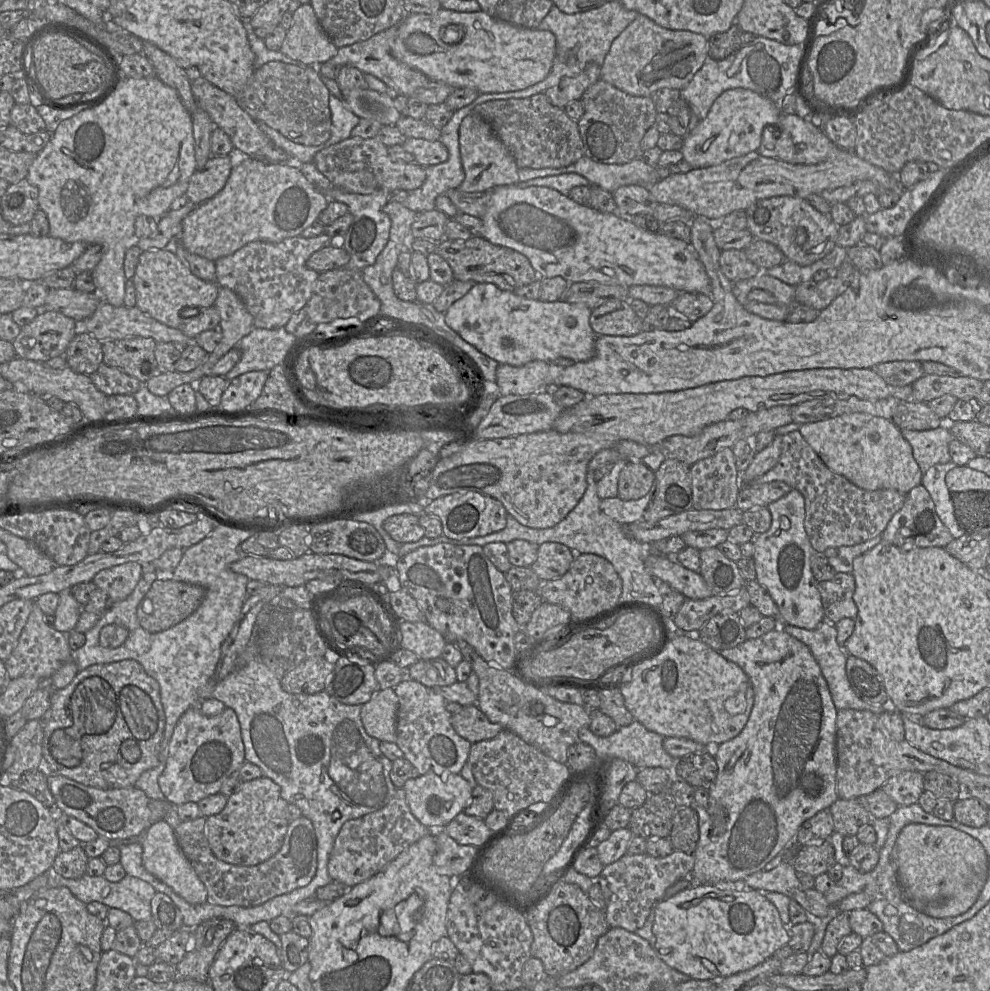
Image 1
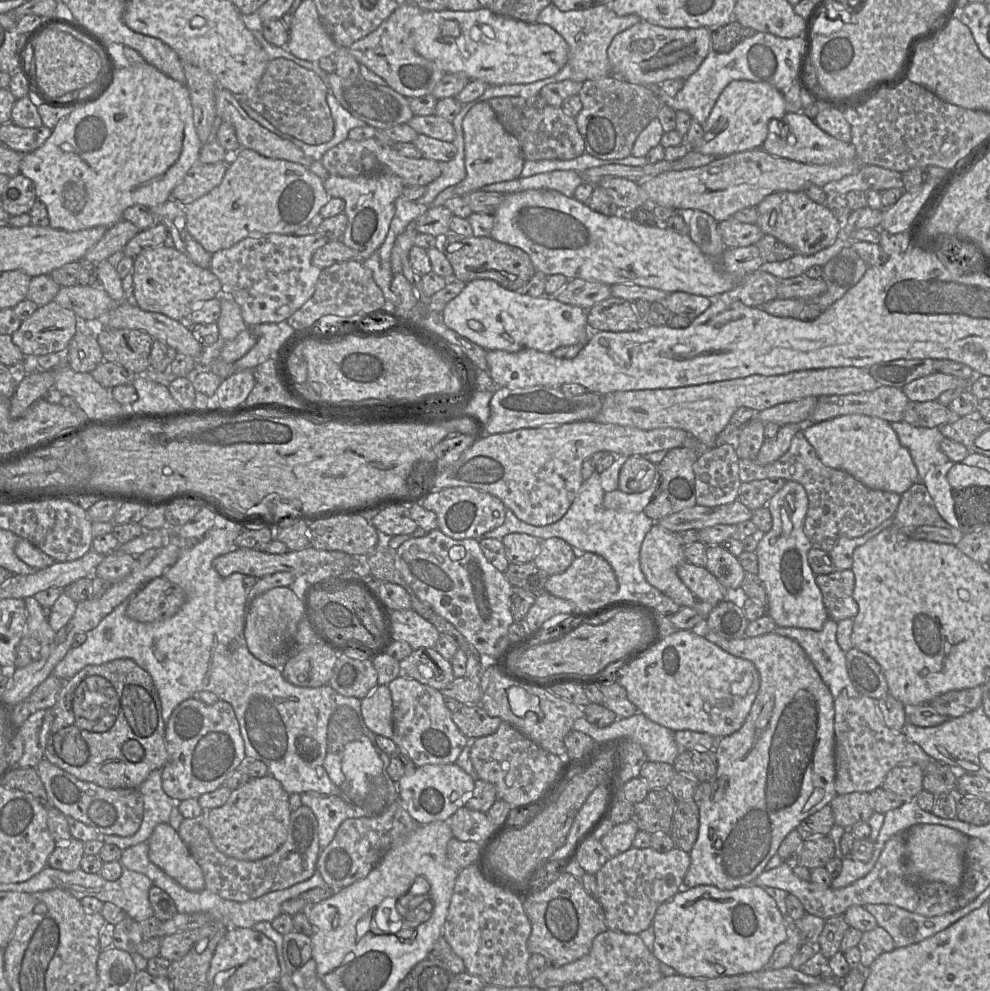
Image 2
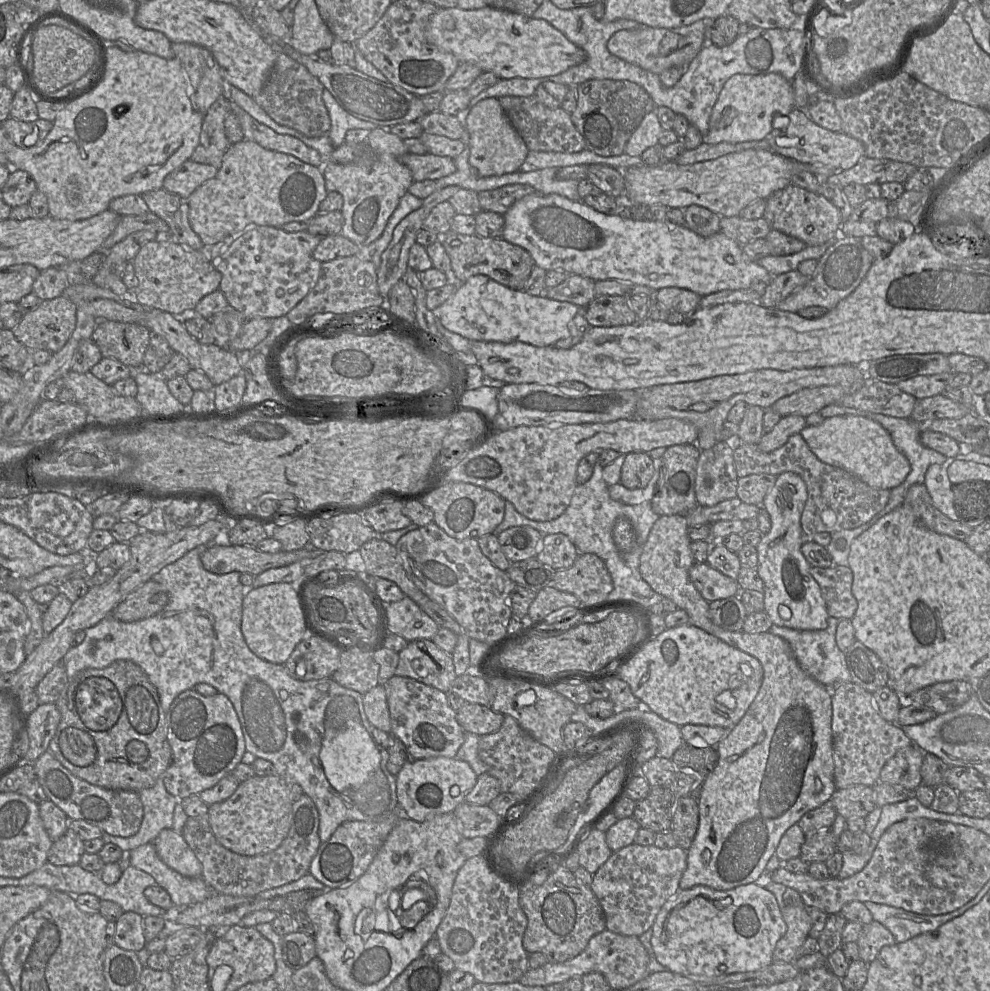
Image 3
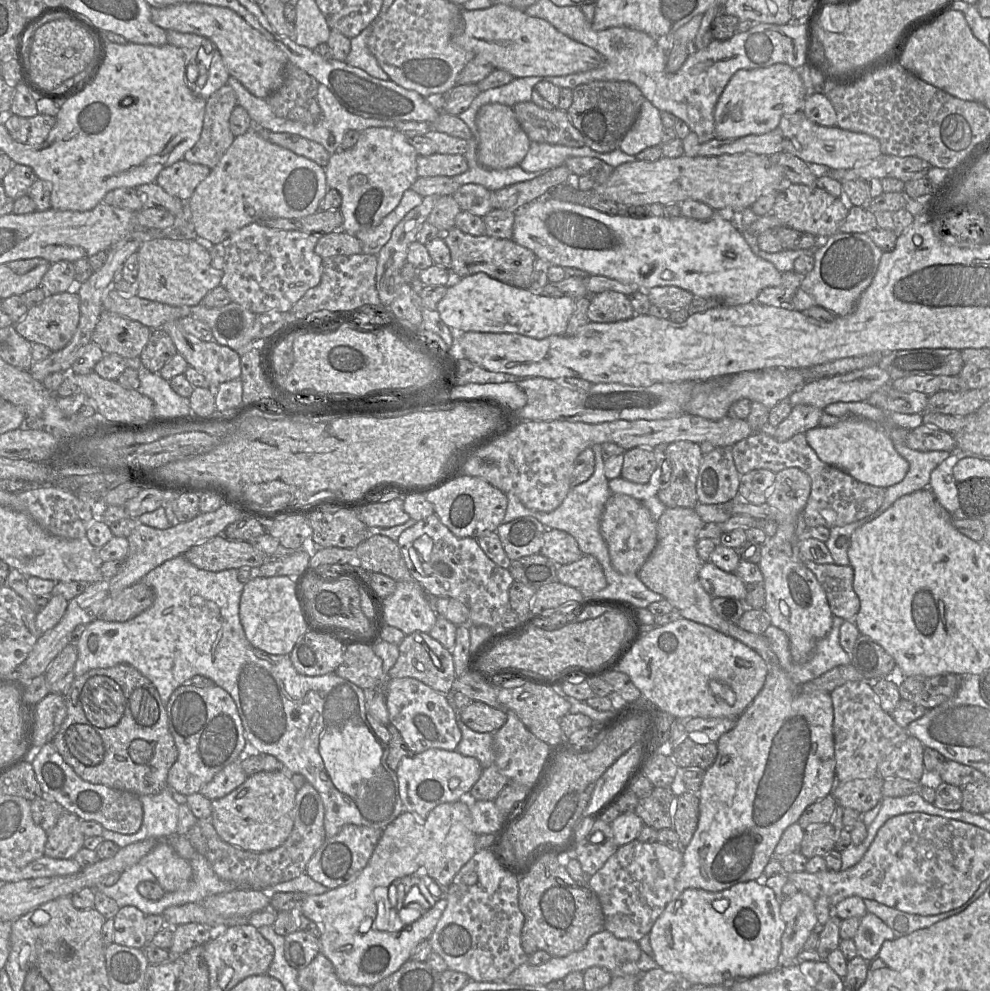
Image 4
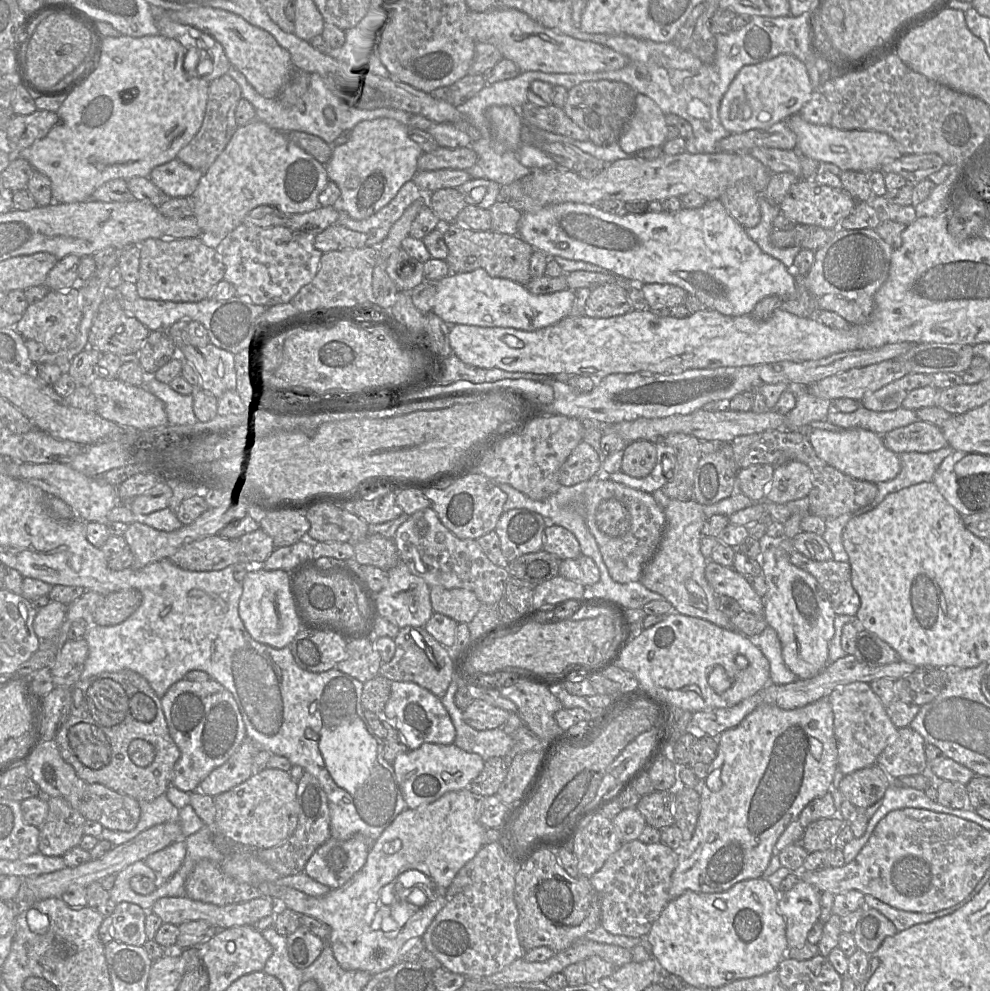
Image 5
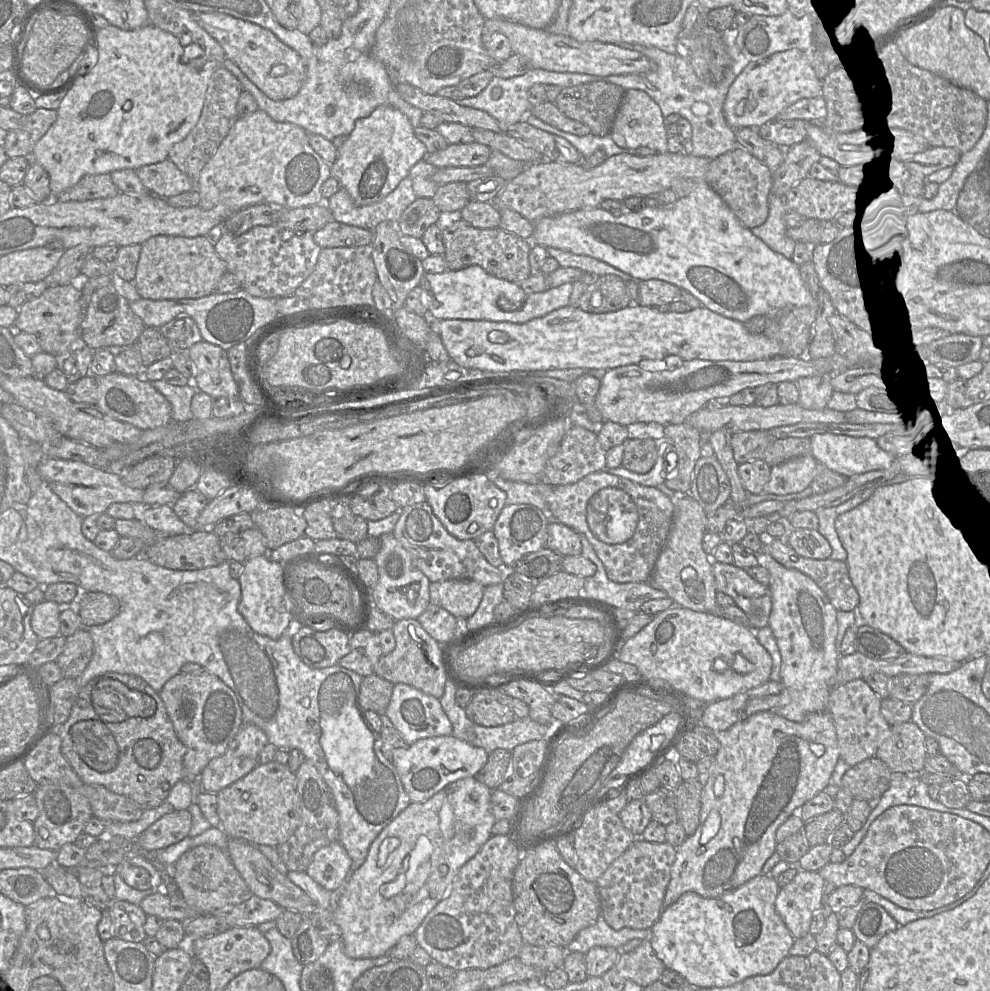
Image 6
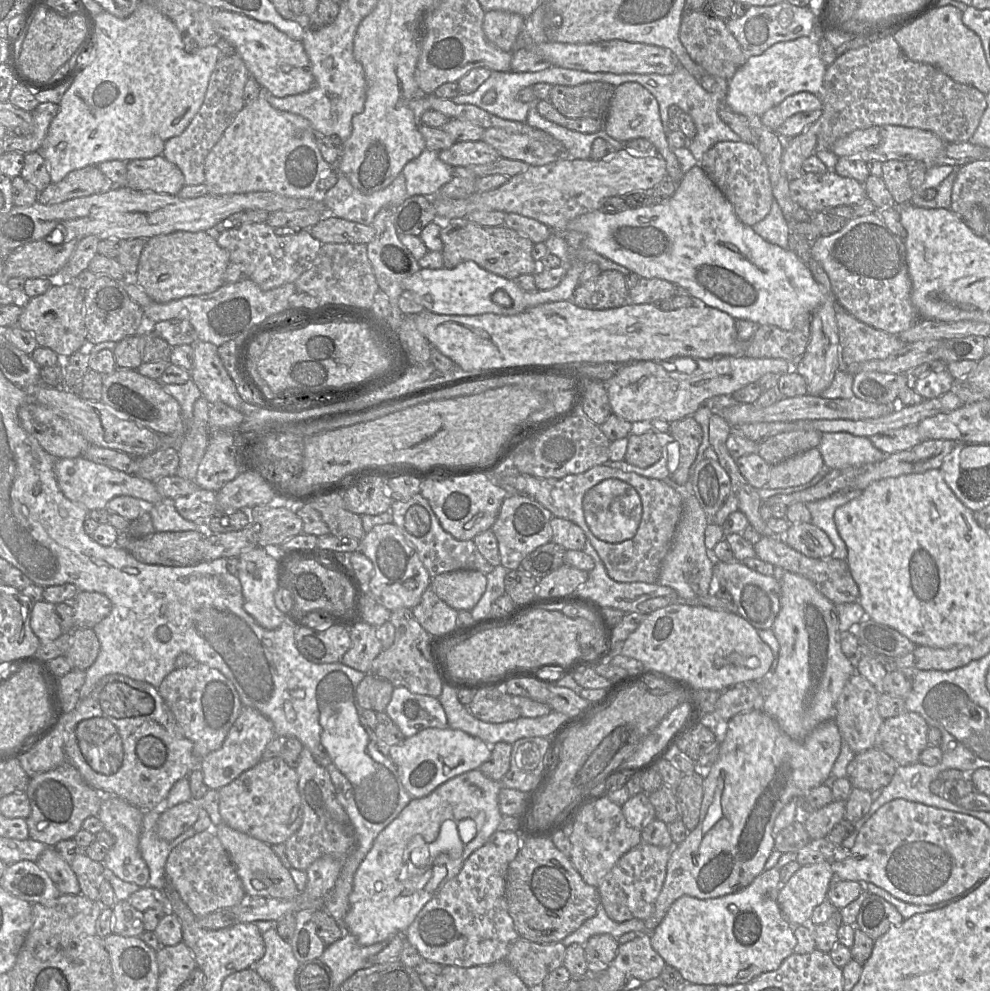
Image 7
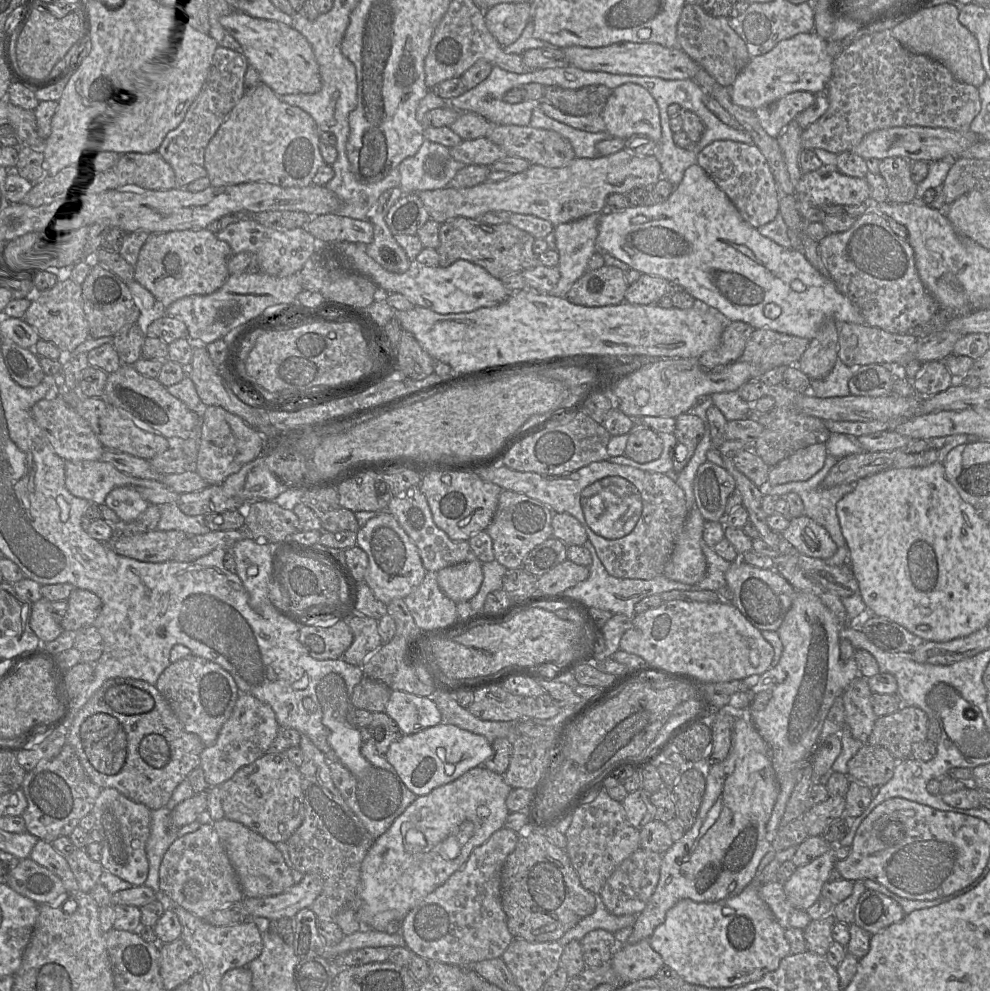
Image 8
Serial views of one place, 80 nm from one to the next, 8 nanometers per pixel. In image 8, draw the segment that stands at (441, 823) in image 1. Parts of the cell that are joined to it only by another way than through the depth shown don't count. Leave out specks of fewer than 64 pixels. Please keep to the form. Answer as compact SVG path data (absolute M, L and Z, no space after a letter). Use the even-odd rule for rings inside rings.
M441 722L392 742L384 755L413 793L423 796L480 766L492 755L492 744L484 736Z

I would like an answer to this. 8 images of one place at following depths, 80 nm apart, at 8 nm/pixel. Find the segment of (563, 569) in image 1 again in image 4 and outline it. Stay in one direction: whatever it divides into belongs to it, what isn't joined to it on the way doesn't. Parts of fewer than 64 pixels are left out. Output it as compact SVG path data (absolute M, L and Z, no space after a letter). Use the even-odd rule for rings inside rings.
M546 529L543 534L541 554L557 565L575 562L583 555L577 541L569 533L558 529Z

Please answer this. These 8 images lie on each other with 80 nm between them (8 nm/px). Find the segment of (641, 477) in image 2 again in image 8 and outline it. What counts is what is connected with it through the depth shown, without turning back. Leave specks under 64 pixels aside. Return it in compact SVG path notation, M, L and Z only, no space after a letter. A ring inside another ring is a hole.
M650 428L631 429L626 443L625 454L631 460L645 464L657 460L663 451L663 441Z

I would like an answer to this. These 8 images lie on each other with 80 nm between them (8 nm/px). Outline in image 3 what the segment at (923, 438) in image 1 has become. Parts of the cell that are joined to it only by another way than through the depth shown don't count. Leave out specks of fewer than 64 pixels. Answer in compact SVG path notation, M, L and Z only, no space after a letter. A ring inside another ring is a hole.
M841 404L827 405L826 407L820 410L820 414L824 417L824 419L831 418L834 416L856 415L876 421L890 434L895 447L908 459L911 465L911 470L907 475L906 479L900 485L890 489L889 500L884 509L879 512L880 518L882 518L883 516L885 516L886 514L903 504L906 493L912 485L924 483L925 474L930 465L941 464L947 458L943 454L930 448L927 448L921 443L920 434L923 430L926 430L926 428L923 428L923 425L921 425L921 423L913 422L912 420L910 420L910 418L895 418L884 414L871 413L863 410L858 410L852 407L846 407Z

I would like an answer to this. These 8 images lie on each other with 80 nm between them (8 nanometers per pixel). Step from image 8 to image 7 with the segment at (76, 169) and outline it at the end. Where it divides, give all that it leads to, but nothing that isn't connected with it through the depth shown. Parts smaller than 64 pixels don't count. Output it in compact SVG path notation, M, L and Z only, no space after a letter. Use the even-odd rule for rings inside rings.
M87 166L70 172L60 182L51 182L39 192L37 202L43 205L58 204L79 197L106 193L113 184L97 166Z

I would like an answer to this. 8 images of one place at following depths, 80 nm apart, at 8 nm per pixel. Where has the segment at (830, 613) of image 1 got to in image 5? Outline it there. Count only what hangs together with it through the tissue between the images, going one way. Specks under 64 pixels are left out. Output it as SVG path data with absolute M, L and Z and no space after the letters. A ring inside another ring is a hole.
M786 536L773 539L787 552L793 565L815 577L827 594L836 614L856 616L860 608L860 598L852 586L849 562L839 562L833 559L815 561L798 552L792 540Z

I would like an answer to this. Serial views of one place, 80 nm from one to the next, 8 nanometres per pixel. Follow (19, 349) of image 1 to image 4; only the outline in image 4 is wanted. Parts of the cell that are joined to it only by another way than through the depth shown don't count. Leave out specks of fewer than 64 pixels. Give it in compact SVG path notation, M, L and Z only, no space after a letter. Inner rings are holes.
M77 287L67 292L47 295L38 305L28 309L25 316L16 323L19 335L30 343L42 344L52 352L64 348L72 339L80 320L80 300Z

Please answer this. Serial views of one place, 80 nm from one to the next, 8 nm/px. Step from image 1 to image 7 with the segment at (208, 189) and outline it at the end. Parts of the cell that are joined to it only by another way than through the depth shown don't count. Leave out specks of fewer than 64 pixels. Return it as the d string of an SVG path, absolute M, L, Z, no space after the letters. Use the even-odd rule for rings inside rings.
M163 155L127 163L127 187L132 190L177 195L184 186L181 170Z

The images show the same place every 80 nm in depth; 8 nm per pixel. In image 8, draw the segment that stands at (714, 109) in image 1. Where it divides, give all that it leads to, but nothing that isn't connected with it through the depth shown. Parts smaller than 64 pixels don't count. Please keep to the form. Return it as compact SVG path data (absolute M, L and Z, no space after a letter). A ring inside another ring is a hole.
M814 32L800 33L780 41L771 51L754 58L738 74L730 87L734 104L754 111L796 91L819 94L825 91L832 75L834 59L826 50L827 40Z

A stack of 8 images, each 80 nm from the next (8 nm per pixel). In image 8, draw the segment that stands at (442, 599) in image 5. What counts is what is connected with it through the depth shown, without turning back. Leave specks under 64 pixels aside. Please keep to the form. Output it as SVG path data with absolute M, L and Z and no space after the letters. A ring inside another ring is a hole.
M480 560L461 562L437 572L440 589L455 603L470 601L479 591L483 581Z

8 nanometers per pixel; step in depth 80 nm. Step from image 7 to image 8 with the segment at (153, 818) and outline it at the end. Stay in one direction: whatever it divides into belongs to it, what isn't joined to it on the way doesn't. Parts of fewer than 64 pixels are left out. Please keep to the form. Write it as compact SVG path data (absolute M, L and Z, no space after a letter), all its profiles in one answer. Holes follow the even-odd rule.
M167 807L151 812L150 836L146 843L149 872L144 886L151 888L156 894L160 893L159 869L162 859L178 838L178 830L171 822L171 810Z

